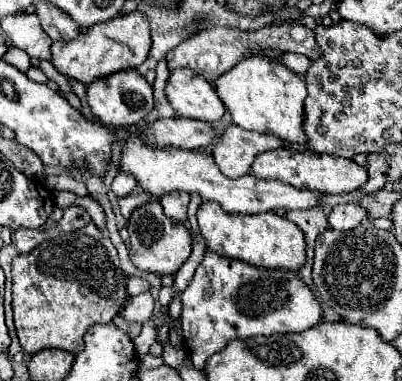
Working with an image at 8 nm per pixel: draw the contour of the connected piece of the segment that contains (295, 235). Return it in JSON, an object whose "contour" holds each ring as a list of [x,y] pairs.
{"contour":[[[203,202],[197,212],[197,222],[207,248],[219,256],[235,258],[257,268],[289,272],[297,272],[305,264],[305,240],[301,228],[275,212],[227,214],[221,210],[219,204]]]}

